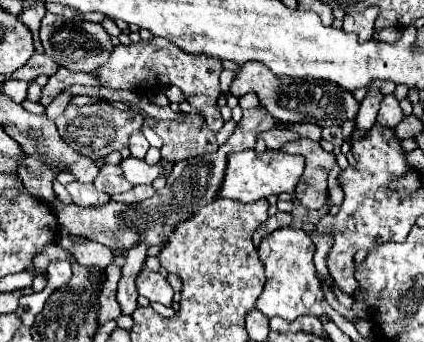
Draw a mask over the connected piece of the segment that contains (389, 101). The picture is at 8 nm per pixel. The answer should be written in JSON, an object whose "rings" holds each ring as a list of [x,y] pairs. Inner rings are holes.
{"rings":[[[392,94],[384,96],[382,108],[378,112],[378,124],[388,126],[388,128],[394,128],[402,118],[404,118],[404,114],[402,114],[402,108],[400,108],[398,100]]]}

